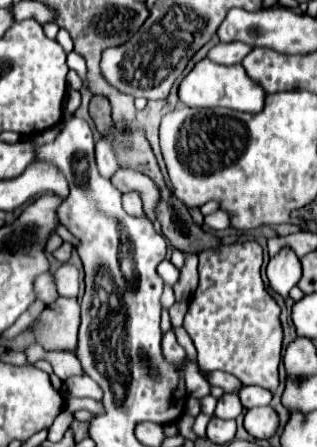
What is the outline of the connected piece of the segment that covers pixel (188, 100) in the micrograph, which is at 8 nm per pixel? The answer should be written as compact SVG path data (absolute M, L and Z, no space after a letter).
M199 60L195 64L195 68L181 80L179 84L179 100L185 106L193 106L193 108L201 108L201 106L227 106L227 108L235 108L235 110L243 110L243 112L261 112L263 110L263 100L265 100L265 92L259 84L255 84L245 68L241 64L235 66L221 66L213 60Z

